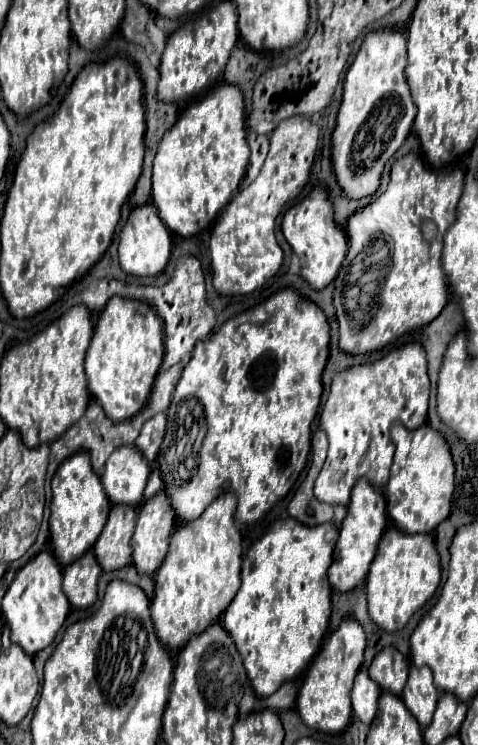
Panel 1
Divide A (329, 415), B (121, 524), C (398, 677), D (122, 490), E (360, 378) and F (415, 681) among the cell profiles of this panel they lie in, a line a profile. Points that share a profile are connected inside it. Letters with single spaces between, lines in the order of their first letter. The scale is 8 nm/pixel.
A E
B
C
D
F

